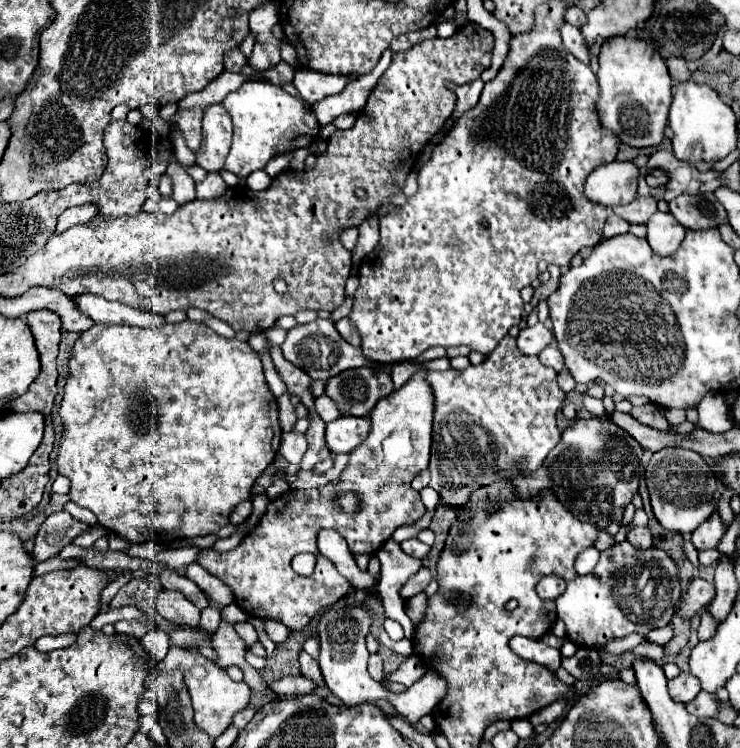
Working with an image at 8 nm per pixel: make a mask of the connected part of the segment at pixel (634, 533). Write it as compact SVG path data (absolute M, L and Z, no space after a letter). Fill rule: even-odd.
M635 526L635 528L627 534L627 540L629 540L637 550L647 550L647 548L653 546L649 528L641 528L641 526Z

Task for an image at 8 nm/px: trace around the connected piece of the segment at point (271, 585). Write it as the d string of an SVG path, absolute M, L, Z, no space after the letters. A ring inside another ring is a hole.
M427 370L415 372L405 382L405 386L401 386L399 390L393 390L391 396L385 396L383 400L379 400L379 404L371 410L371 432L369 432L367 440L349 454L349 464L343 470L339 484L327 484L327 486L321 486L315 490L287 490L285 494L281 494L279 498L269 502L269 508L263 514L263 518L259 520L259 524L253 528L253 532L249 532L243 538L243 542L235 550L225 552L225 554L219 554L213 550L201 552L199 564L213 576L221 578L233 590L239 606L249 616L275 618L275 620L283 622L287 628L297 630L297 628L305 628L313 616L321 614L331 604L335 604L339 598L343 598L351 592L349 582L337 572L335 564L329 558L321 556L321 552L317 550L319 530L331 528L331 530L339 532L347 540L349 550L353 554L359 554L359 552L375 554L399 526L413 524L423 516L425 506L421 502L419 492L411 488L411 480L419 474L419 470L425 470L429 466L431 424L433 424L433 390L431 390L431 384L427 382L425 374L427 374ZM347 490L351 490L359 496L359 508L355 512L343 512L335 506L337 496L341 496ZM301 552L311 552L317 556L317 566L311 576L297 576L297 572L293 572L293 568L291 568L291 558Z

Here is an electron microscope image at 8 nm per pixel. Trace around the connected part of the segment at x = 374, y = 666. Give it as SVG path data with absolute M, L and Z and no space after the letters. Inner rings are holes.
M371 654L371 656L369 656L368 671L371 677L378 682L385 676L385 672L383 672L383 662L381 662L379 654Z

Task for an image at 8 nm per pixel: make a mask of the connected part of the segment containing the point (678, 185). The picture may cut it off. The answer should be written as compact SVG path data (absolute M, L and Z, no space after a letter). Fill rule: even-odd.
M659 150L653 156L649 156L647 164L641 168L639 174L639 196L653 196L655 200L667 200L667 202L671 202L675 196L681 194L705 194L721 186L723 186L723 176L717 170L699 172L695 166L677 160L673 152L665 150Z

